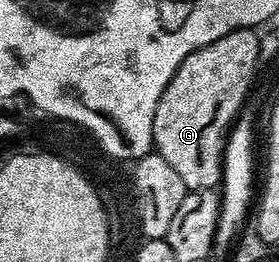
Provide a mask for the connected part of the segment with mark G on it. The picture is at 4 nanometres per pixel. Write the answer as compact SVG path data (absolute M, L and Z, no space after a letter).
M237 29L200 47L195 53L183 59L176 75L172 75L168 87L164 87L160 103L156 103L153 148L164 159L168 159L168 164L176 170L176 175L184 179L187 190L214 189L222 181L223 149L228 130L243 108L242 100L250 89L254 68L260 65L259 40L259 34L254 29Z

